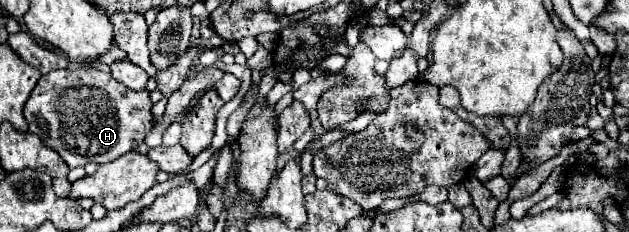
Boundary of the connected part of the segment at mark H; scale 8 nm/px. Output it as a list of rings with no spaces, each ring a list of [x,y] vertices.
[[[62,69],[40,77],[30,99],[24,105],[24,117],[28,121],[28,131],[36,133],[48,147],[52,147],[68,167],[84,167],[86,163],[108,163],[116,157],[142,145],[146,135],[156,127],[158,119],[152,115],[152,101],[146,89],[132,91],[110,73],[96,69]]]

